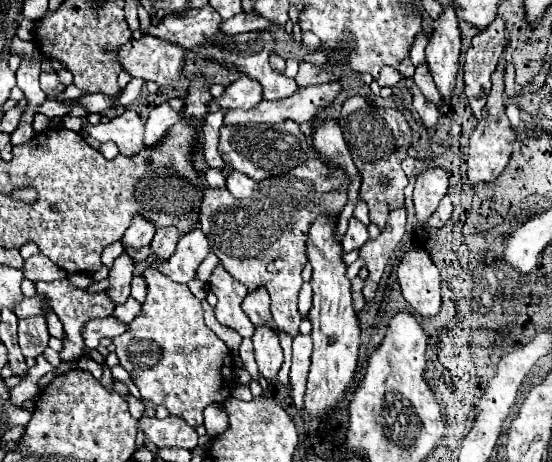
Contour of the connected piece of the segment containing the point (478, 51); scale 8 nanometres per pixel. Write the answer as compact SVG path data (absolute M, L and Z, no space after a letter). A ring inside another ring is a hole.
M496 18L488 26L488 30L472 38L472 44L466 52L466 60L464 60L466 96L472 114L476 118L480 118L482 108L486 104L486 96L490 92L490 76L500 62L504 46L506 46L504 22L502 18Z

